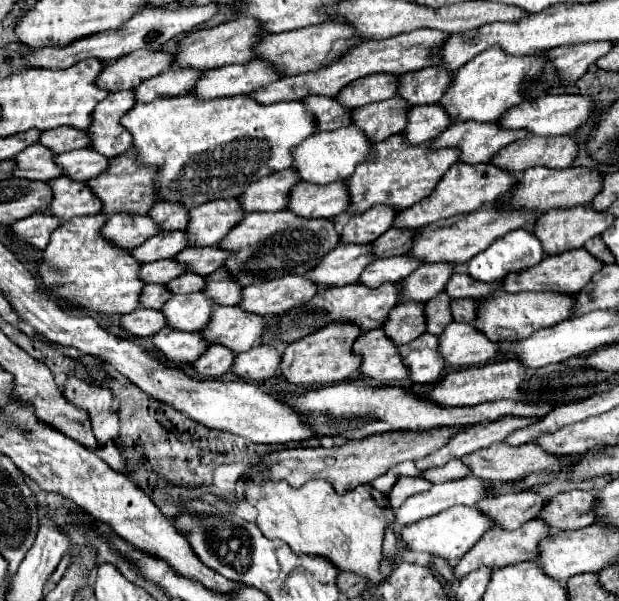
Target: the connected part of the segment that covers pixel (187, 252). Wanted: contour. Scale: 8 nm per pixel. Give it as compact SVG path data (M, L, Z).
M185 247L181 255L175 257L175 261L185 263L189 267L187 273L201 273L201 277L207 277L207 273L213 273L215 269L219 269L225 259L227 259L227 253L223 253L223 249L219 247L207 247L207 249Z

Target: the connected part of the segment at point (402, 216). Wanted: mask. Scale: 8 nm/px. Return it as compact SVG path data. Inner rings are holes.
M455 163L441 177L435 191L427 199L411 205L411 209L403 209L403 213L397 213L393 225L397 229L421 229L423 225L429 225L439 219L447 219L447 217L461 215L461 213L473 213L489 203L495 203L499 197L507 195L513 189L515 179L517 177L513 173L497 169L491 163L479 163L479 165L463 165L463 163L457 165Z

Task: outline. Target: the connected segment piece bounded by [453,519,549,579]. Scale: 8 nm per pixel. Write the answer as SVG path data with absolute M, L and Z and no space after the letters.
M535 519L527 521L525 525L521 525L521 527L515 529L515 531L505 531L505 529L493 527L493 529L489 529L489 531L467 551L467 555L463 555L463 557L455 563L453 575L455 575L457 579L461 579L461 577L469 575L471 571L475 571L475 569L479 569L479 567L483 567L483 565L495 569L495 567L517 565L517 563L523 563L523 561L535 561L535 559L537 559L537 553L539 553L539 541L541 541L543 537L547 537L547 533L549 533L547 525L543 525L543 521L535 521Z

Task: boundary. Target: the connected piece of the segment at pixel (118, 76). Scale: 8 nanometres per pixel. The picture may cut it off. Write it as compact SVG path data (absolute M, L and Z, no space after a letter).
M139 49L107 63L99 73L99 77L95 79L95 85L111 93L123 89L135 89L135 85L139 85L141 81L155 77L169 67L173 67L171 53Z

